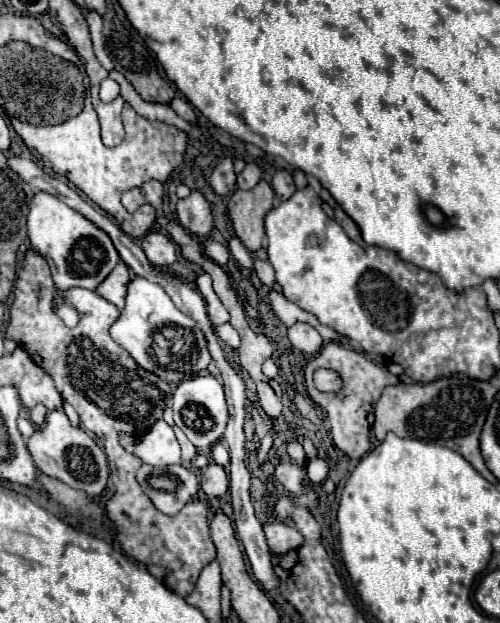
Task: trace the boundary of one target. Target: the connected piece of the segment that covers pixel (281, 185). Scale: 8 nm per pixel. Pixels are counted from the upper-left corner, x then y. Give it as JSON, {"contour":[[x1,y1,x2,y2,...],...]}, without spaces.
{"contour":[[277,170,273,180,271,180,271,186,275,190,275,196,279,200,287,200,293,196,293,192,297,190,295,184,293,184,293,176,287,172,287,170]]}

